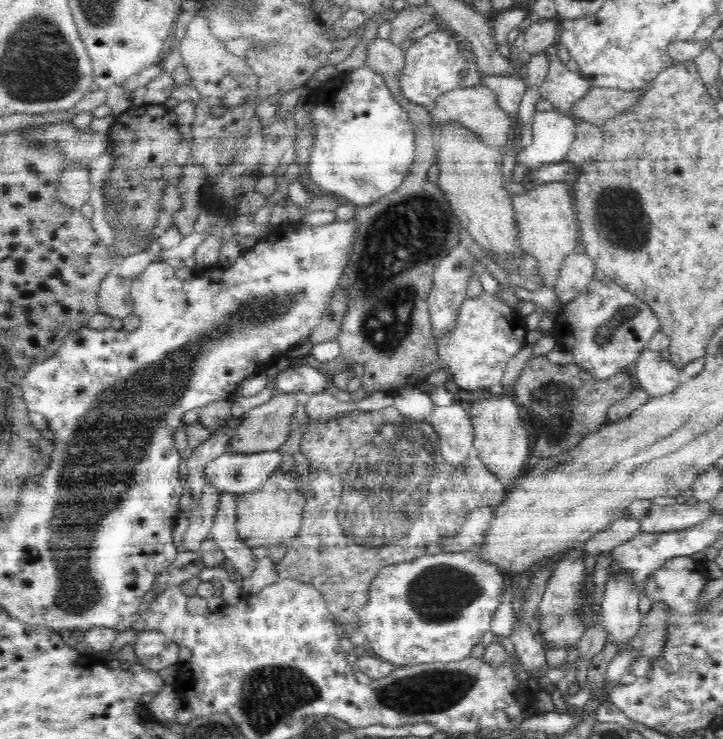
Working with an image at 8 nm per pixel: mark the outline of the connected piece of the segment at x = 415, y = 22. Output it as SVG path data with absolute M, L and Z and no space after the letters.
M429 2L421 5L407 5L391 20L391 35L388 40L395 46L404 47L408 36L416 28L432 20L438 20L438 18L436 9Z

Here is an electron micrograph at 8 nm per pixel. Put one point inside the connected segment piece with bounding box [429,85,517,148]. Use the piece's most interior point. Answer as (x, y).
(476, 108)

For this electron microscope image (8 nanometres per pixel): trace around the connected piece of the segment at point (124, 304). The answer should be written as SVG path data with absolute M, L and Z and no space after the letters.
M113 273L98 286L98 304L102 313L114 318L124 318L134 310L130 287L134 278L122 278Z

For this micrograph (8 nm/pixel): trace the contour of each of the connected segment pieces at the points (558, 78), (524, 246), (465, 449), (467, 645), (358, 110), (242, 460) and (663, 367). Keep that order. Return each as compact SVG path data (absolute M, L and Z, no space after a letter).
M553 46L549 47L544 52L550 59L550 68L545 82L540 88L541 98L546 99L552 104L553 108L564 112L564 114L568 114L573 110L573 107L577 104L578 100L591 90L590 84L580 74L570 72L566 65L561 64Z
M552 182L512 197L519 247L524 254L537 260L537 273L541 276L544 287L553 287L556 284L562 263L569 254L575 252L574 247L580 236L570 196L571 190L567 184Z
M467 396L454 399L449 405L430 409L425 420L432 423L440 441L440 454L452 465L461 465L473 449L474 429L468 415Z
M441 552L440 554L425 555L421 558L410 560L409 562L402 562L382 568L382 572L374 577L371 582L369 591L369 600L366 605L357 612L358 624L361 632L367 637L366 647L372 655L376 655L383 660L394 664L395 666L418 666L418 664L432 664L432 662L460 662L472 652L472 648L481 641L483 634L489 629L490 622L494 616L494 612L502 603L503 595L507 592L506 584L504 584L504 574L500 573L498 567L490 563L484 562L478 552Z
M368 65L342 74L340 86L332 90L332 106L322 106L322 110L318 108L318 118L324 122L317 122L312 110L316 135L307 167L311 180L322 192L366 206L394 193L402 185L415 157L413 123L389 92L380 74Z
M276 450L256 454L225 452L204 467L207 484L220 493L243 495L258 490L269 474L278 471L283 454Z
M649 347L644 348L631 369L637 384L650 397L662 396L680 386L681 370L674 363L662 358L660 353Z

